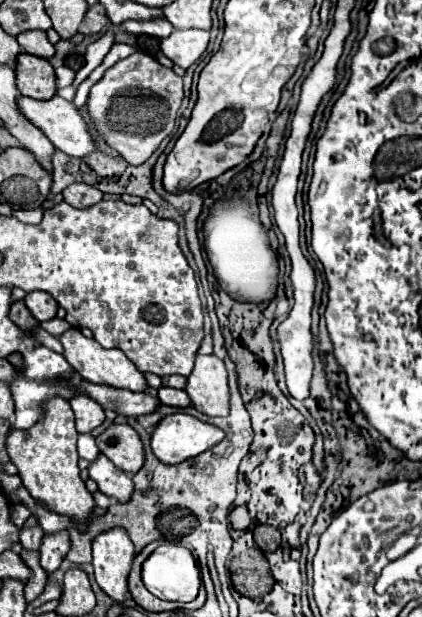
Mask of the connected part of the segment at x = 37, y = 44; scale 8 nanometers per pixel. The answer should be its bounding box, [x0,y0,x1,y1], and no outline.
[16,30,54,58]

